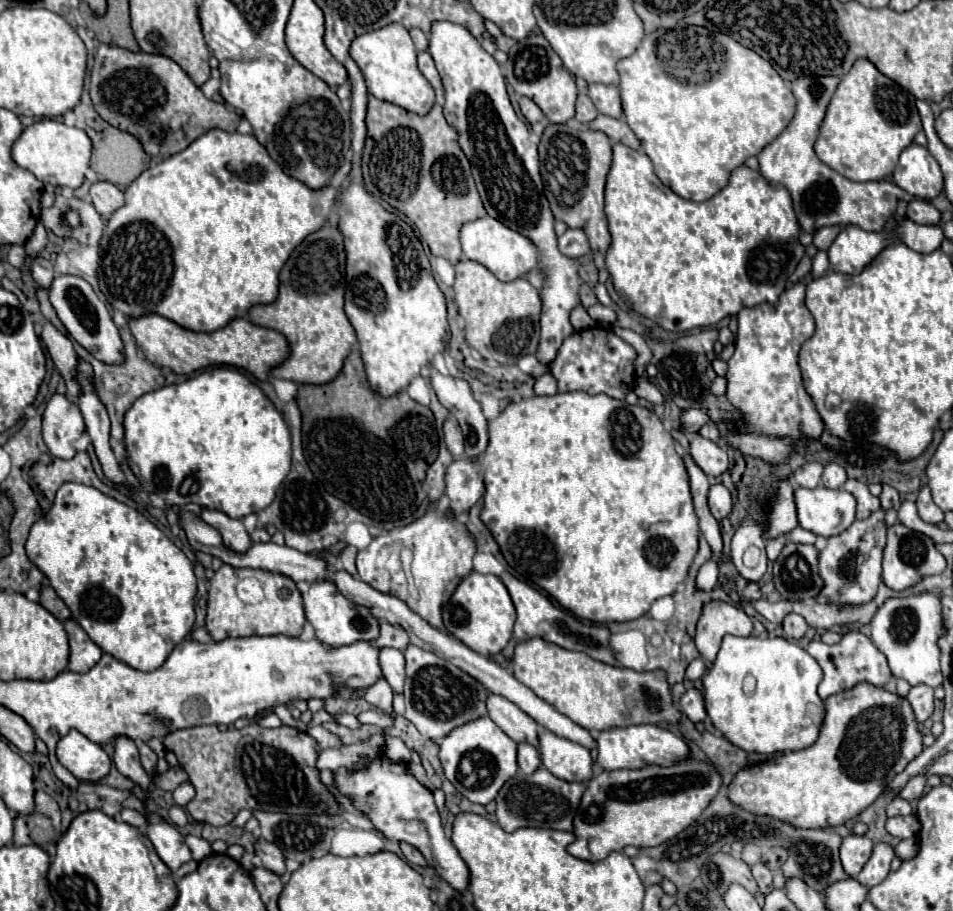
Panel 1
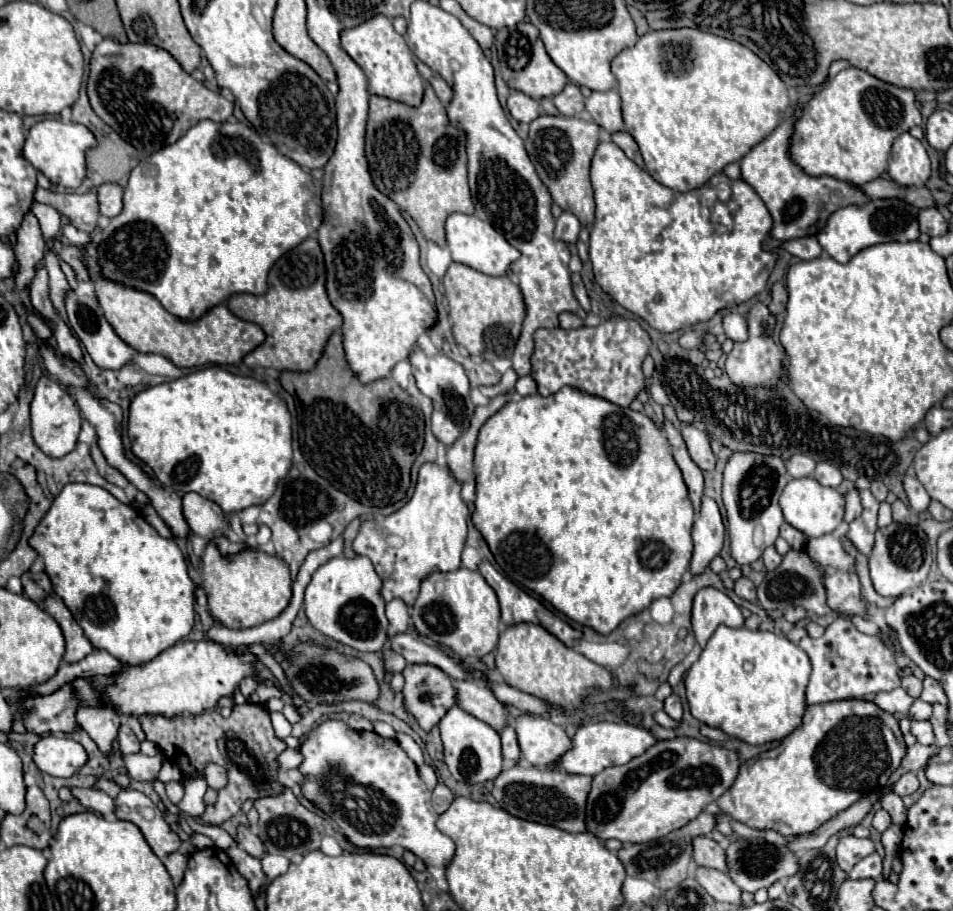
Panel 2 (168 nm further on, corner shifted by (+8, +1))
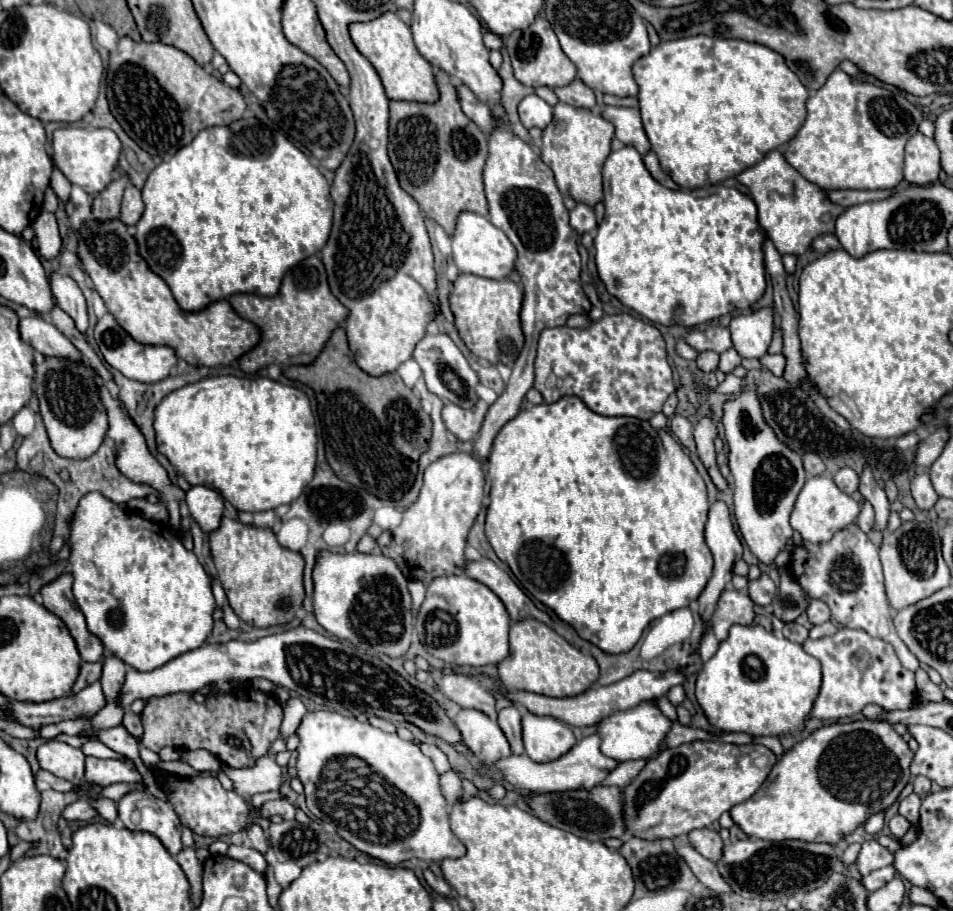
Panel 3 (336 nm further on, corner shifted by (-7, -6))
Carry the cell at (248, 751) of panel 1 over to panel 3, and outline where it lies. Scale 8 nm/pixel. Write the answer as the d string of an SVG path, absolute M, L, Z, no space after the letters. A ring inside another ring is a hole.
M240 688L226 696L210 696L206 704L196 704L186 692L150 698L140 718L144 724L142 744L152 752L164 746L208 750L230 768L250 768L260 756L266 756L274 740L280 738L284 712L276 696L254 688Z

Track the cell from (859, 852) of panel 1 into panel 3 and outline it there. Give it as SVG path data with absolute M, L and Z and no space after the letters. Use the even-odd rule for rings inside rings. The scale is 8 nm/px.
M866 840L862 844L860 854L858 854L856 868L858 868L858 872L862 876L866 876L868 872L878 870L878 868L884 868L884 866L888 866L892 862L894 862L894 854L888 848L880 846L876 840Z

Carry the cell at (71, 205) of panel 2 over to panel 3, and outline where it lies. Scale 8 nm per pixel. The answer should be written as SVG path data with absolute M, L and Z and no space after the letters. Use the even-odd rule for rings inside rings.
M122 176L120 180L110 182L108 188L94 198L92 214L96 220L108 222L108 220L116 220L120 216L120 202L122 202L126 184L128 184L128 176Z

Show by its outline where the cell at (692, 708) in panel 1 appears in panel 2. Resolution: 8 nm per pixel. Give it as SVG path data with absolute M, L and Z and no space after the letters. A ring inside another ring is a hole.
M675 693L665 699L665 713L667 713L671 719L675 719L675 721L681 719L683 707L681 707L681 701L679 701L679 697L677 697Z

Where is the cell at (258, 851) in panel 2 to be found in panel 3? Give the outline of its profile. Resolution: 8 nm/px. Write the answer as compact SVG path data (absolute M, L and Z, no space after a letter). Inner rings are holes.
M252 824L252 826L248 826L246 834L248 834L248 840L250 840L250 846L252 846L254 850L266 854L266 850L268 850L268 840L266 840L262 828L260 828L258 824Z

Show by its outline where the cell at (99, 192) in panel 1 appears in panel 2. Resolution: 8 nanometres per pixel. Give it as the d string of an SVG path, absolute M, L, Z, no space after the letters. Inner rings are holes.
M105 183L97 187L99 193L99 207L101 215L105 217L115 217L123 209L123 187L117 183Z

